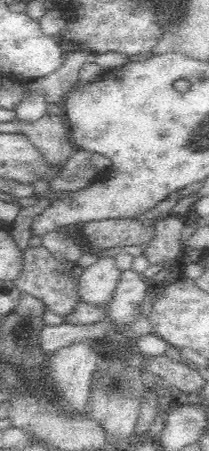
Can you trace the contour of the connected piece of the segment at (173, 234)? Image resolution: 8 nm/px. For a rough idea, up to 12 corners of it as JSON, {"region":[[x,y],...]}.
{"region":[[156,219],[156,237],[144,245],[150,265],[184,259],[180,237],[188,219]]}

